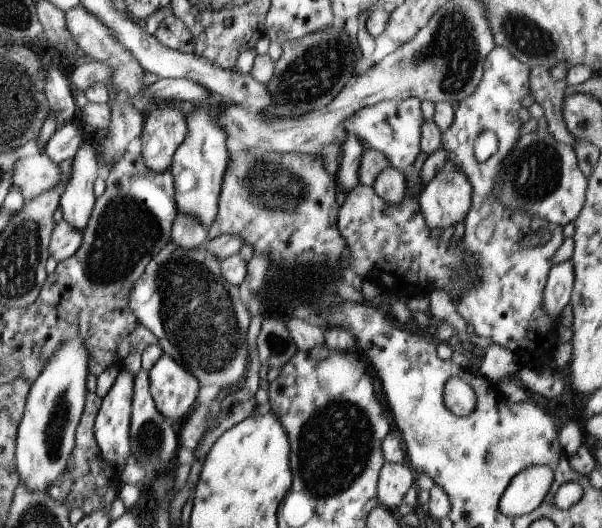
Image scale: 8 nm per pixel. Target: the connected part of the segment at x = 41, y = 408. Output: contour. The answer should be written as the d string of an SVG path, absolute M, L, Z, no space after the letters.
M80 338L62 341L34 380L16 436L16 472L28 492L46 492L66 470L75 447L75 432L86 404L90 354Z

